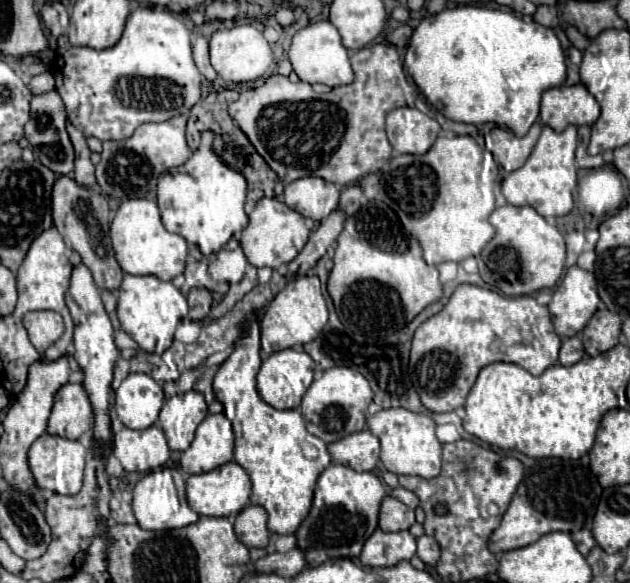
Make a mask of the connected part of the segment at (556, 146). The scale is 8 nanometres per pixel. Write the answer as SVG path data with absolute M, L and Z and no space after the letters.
M543 126L543 132L527 158L527 162L507 174L501 182L501 192L513 206L533 206L541 216L565 216L573 208L573 190L577 188L577 164L575 164L577 128L567 126L563 132L555 132Z

